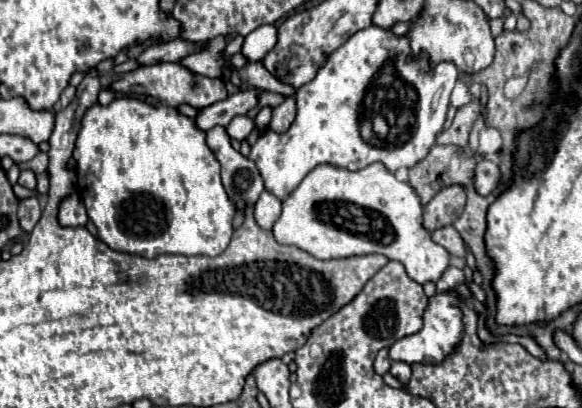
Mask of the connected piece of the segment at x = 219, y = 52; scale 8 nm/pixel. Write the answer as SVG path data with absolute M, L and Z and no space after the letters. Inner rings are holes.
M217 35L205 43L205 47L197 53L191 53L183 57L179 63L187 67L193 75L211 77L211 79L223 79L223 69L227 67L227 61L223 57L225 51L225 37Z

